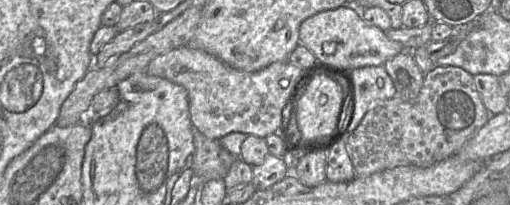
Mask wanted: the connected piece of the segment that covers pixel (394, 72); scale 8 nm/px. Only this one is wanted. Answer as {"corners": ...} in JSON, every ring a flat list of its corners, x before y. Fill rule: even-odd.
{"corners":[[404,50,383,65,396,88,396,96,415,103,424,83,424,75,418,67,412,51]]}

